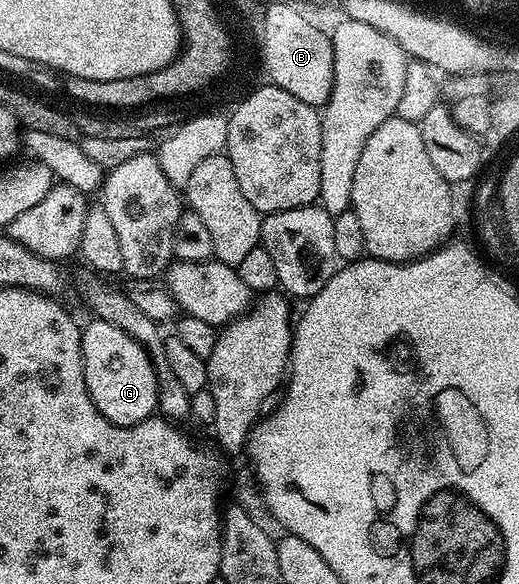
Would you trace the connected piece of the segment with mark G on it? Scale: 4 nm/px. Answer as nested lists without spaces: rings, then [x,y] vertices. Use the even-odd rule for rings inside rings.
[[[97,318],[91,322],[80,332],[80,348],[86,389],[98,413],[119,427],[132,427],[143,419],[153,418],[157,410],[158,381],[151,357],[122,329],[114,329],[114,325]]]

